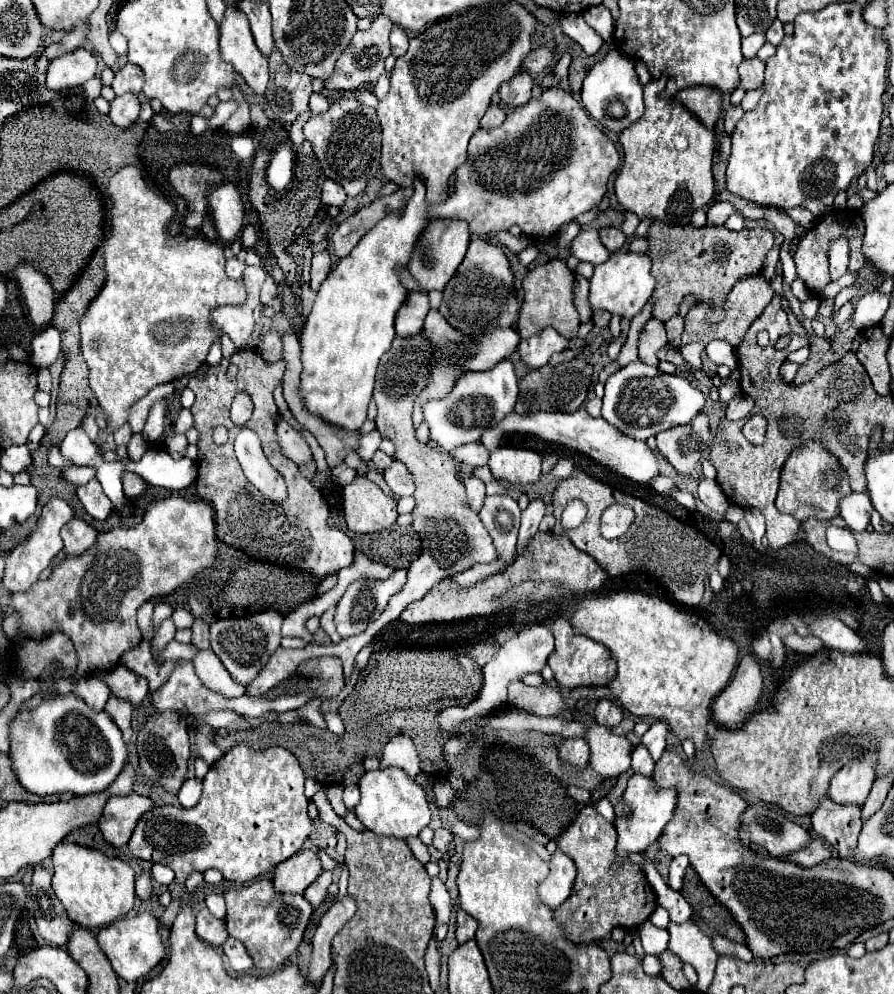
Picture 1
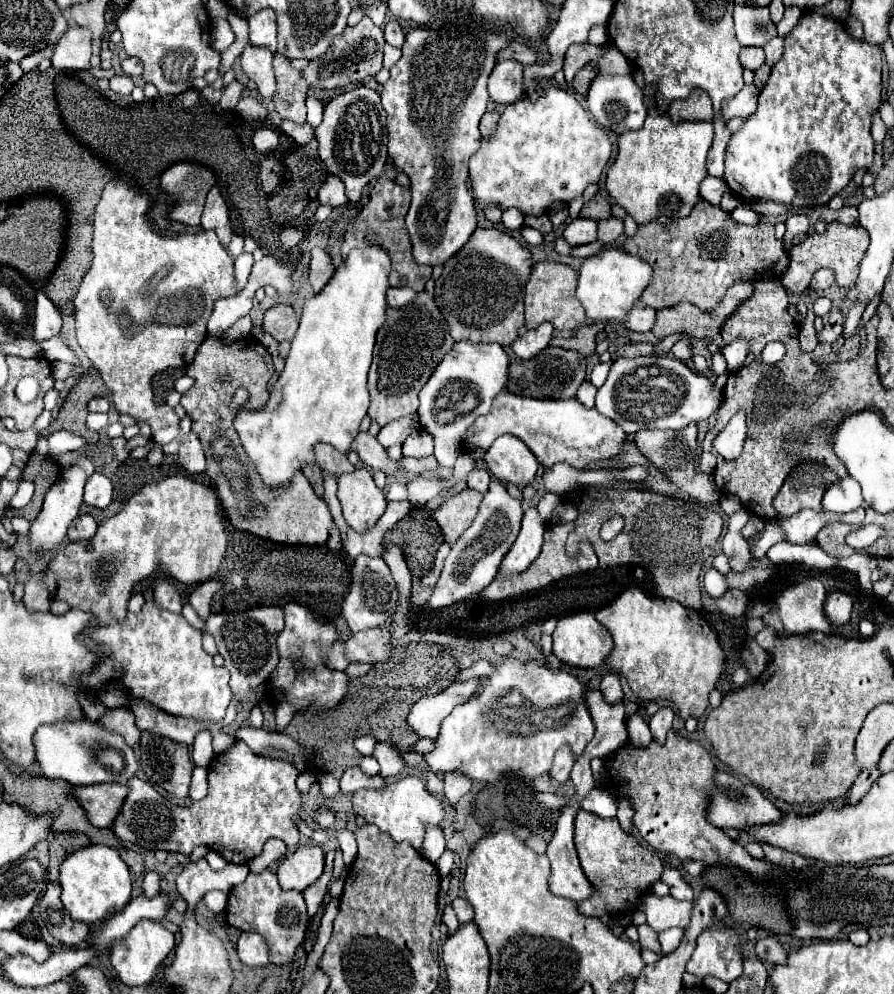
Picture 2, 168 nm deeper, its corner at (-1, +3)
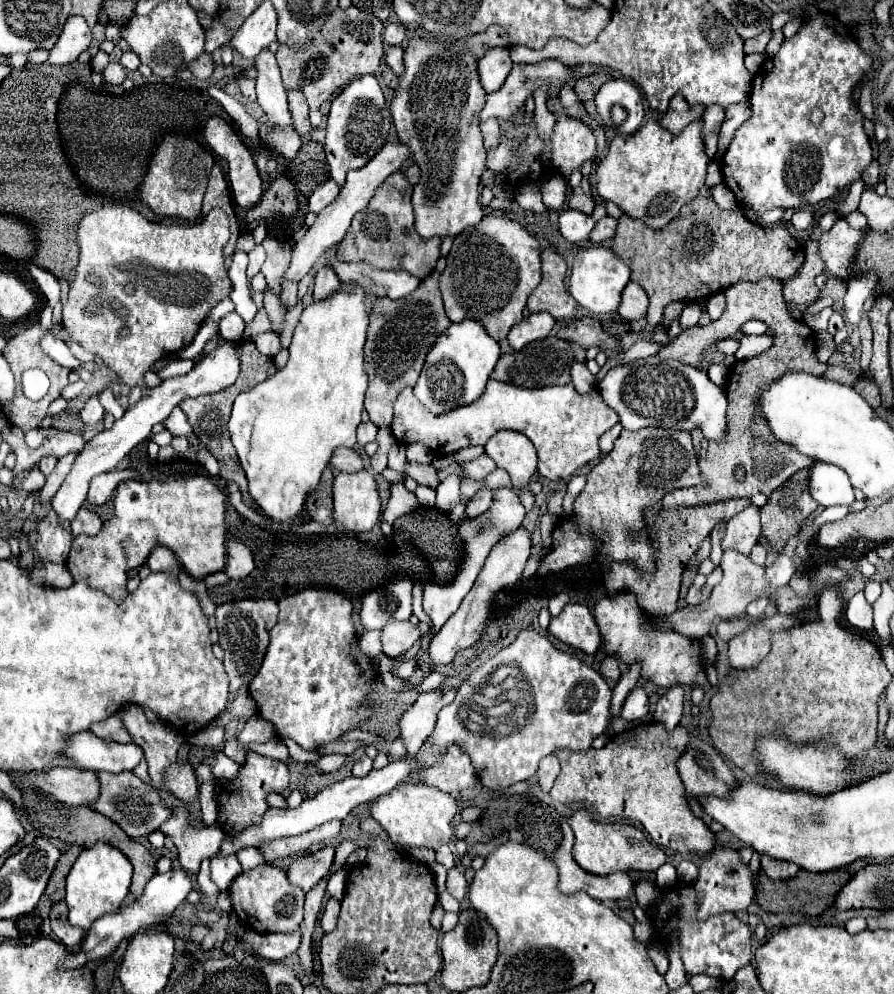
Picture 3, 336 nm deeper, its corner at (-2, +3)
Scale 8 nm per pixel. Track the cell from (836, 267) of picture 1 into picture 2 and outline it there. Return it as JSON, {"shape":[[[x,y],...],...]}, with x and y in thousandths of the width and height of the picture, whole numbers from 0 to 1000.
{"shape":[[[914,272],[912,276],[909,276],[909,282],[907,282],[907,292],[912,292],[912,294],[918,294],[918,292],[923,292],[923,290],[927,290],[930,286],[934,286],[934,280],[932,280],[932,274],[930,272]]]}

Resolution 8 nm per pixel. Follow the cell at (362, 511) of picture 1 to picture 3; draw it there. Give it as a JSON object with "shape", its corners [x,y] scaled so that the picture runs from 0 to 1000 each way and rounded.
{"shape":[[[414,475],[378,477],[374,481],[374,523],[389,533],[405,537],[425,525],[427,509],[421,483]]]}

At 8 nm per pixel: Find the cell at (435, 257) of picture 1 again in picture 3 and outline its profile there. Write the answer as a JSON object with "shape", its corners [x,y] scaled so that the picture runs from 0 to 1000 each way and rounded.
{"shape":[[[474,36],[456,42],[452,50],[452,74],[445,76],[436,115],[445,141],[459,149],[461,161],[470,169],[461,207],[465,233],[474,241],[485,237],[508,239],[523,227],[532,227],[541,217],[535,203],[535,183],[544,161],[535,129],[535,113],[541,103],[544,93],[535,76],[535,58],[526,48]]]}

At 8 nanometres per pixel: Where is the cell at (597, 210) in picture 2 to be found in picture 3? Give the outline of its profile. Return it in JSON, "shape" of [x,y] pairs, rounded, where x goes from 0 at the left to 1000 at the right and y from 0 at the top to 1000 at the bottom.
{"shape":[[[655,179],[651,181],[651,185],[649,185],[642,193],[638,193],[638,197],[635,197],[635,207],[642,209],[642,211],[649,211],[649,213],[653,213],[653,215],[662,215],[662,213],[664,213],[667,203],[664,203],[664,199],[662,199],[660,185],[658,185]]]}

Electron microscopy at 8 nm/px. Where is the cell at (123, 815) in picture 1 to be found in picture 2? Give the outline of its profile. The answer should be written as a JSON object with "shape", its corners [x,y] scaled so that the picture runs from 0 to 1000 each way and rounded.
{"shape":[[[100,789],[79,791],[79,797],[95,813],[95,819],[104,831],[124,833],[144,795],[138,789]]]}

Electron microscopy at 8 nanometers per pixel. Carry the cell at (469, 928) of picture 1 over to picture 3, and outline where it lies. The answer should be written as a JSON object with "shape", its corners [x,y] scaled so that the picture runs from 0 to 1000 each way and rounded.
{"shape":[[[506,873],[506,875],[501,875],[499,891],[501,891],[503,899],[506,899],[512,907],[519,907],[521,899],[523,899],[523,893],[521,893],[521,885],[519,885],[519,879],[517,879],[515,873]]]}

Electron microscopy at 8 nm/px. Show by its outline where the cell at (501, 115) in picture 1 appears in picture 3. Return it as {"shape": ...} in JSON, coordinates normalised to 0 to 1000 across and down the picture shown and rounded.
{"shape":[[[555,119],[541,121],[537,125],[537,131],[539,131],[539,137],[541,137],[541,147],[544,149],[550,149],[553,145],[557,145],[557,139],[559,139],[559,123]]]}

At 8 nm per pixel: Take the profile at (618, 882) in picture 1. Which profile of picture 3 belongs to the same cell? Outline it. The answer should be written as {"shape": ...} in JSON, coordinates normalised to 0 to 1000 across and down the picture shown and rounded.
{"shape":[[[644,815],[638,821],[638,831],[642,837],[642,865],[649,869],[651,875],[678,881],[685,877],[702,877],[702,875],[716,875],[716,877],[734,877],[740,869],[745,869],[745,859],[734,849],[729,851],[723,841],[702,829],[680,829],[680,827],[667,827],[662,823],[660,815]]]}

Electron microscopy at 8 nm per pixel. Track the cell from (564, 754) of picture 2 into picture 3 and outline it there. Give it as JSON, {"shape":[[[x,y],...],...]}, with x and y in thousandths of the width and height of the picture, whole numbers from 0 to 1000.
{"shape":[[[615,759],[615,761],[611,761],[611,763],[604,765],[604,773],[602,773],[602,783],[604,783],[604,785],[602,785],[602,789],[604,789],[604,793],[606,793],[609,797],[613,797],[613,795],[617,793],[620,785],[624,783],[624,779],[626,779],[624,761]]]}

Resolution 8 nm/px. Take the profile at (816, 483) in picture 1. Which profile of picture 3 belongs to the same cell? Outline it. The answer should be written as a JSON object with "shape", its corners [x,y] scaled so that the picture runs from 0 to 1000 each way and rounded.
{"shape":[[[904,471],[890,475],[884,481],[884,485],[877,485],[861,499],[859,507],[850,511],[852,537],[868,553],[875,553],[881,541],[895,535],[895,524],[915,511],[913,503],[906,499],[904,481],[906,481]]]}

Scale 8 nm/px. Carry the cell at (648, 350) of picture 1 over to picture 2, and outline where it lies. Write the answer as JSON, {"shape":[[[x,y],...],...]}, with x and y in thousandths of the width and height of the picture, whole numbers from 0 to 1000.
{"shape":[[[715,302],[704,312],[704,318],[699,320],[697,330],[706,332],[706,334],[726,334],[730,330],[730,326],[733,326],[733,312]]]}

